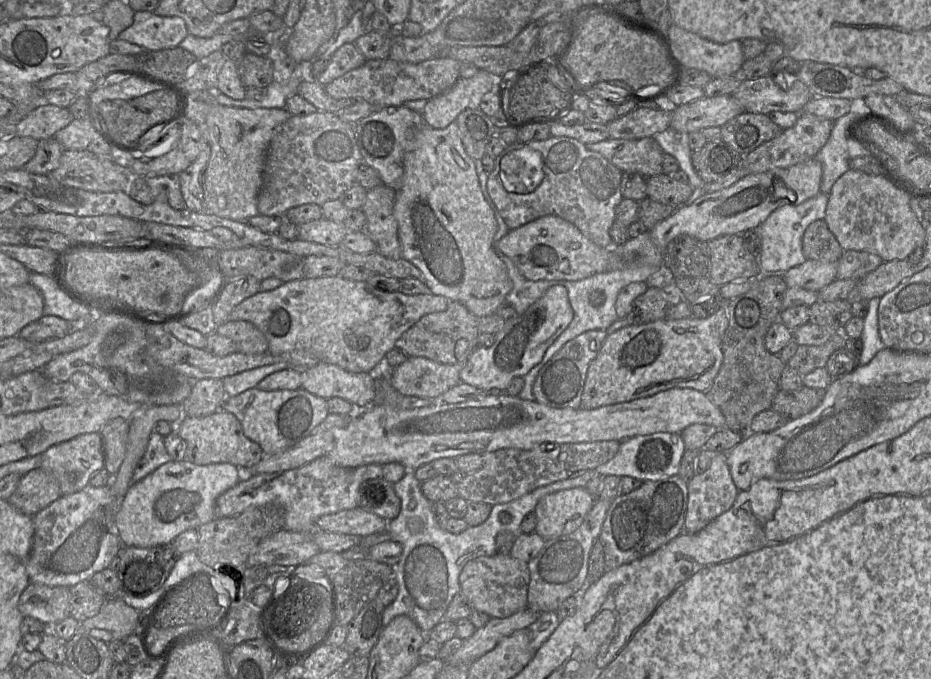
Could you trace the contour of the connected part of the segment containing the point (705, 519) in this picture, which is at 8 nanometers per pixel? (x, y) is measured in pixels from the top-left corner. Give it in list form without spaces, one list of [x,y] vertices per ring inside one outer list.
[[[716,453],[708,469],[703,473],[695,474],[688,482],[688,504],[684,532],[689,534],[700,532],[714,519],[732,507],[739,491],[730,474],[727,453]]]

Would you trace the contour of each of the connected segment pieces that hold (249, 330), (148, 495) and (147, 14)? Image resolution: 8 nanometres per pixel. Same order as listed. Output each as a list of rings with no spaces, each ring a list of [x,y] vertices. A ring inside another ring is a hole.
[[[228,320],[217,326],[216,333],[231,339],[238,351],[245,354],[262,354],[268,352],[268,340],[252,323],[244,320]]]
[[[170,461],[133,483],[115,516],[123,546],[154,547],[172,543],[181,533],[198,529],[215,519],[215,503],[225,491],[243,479],[244,471],[230,463],[197,465]]]
[[[137,11],[134,14],[133,23],[123,30],[118,38],[137,44],[146,51],[158,51],[179,46],[187,35],[186,23],[180,17],[160,16],[155,11]]]

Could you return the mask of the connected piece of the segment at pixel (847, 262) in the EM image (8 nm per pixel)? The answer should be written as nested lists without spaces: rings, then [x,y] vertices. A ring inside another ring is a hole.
[[[844,251],[838,261],[837,279],[860,280],[874,271],[883,260],[878,255],[864,251]]]

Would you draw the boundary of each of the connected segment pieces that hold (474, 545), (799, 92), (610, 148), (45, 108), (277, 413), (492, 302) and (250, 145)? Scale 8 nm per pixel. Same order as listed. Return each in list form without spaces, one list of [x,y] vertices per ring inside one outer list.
[[[408,470],[404,477],[394,484],[394,489],[401,500],[399,515],[388,521],[387,531],[391,540],[402,545],[402,554],[394,566],[398,582],[398,594],[395,600],[385,607],[383,627],[395,617],[410,617],[419,629],[427,634],[445,617],[445,612],[453,597],[460,592],[459,575],[464,565],[480,556],[492,556],[497,553],[496,536],[501,531],[509,531],[517,537],[520,524],[526,514],[533,512],[538,501],[559,490],[586,487],[587,483],[599,476],[596,470],[587,470],[582,474],[537,488],[533,492],[514,501],[492,506],[488,518],[478,526],[469,526],[459,534],[452,534],[440,527],[431,511],[431,502],[421,490],[421,482],[414,471]]]
[[[772,75],[744,80],[732,95],[745,112],[766,115],[777,111],[800,113],[813,97],[800,79],[796,78],[788,89],[783,89]]]
[[[653,137],[607,139],[586,146],[601,154],[622,172],[639,173],[645,178],[662,173],[664,152]]]
[[[40,103],[24,118],[14,123],[14,134],[40,141],[49,139],[73,120],[69,108],[50,103]]]
[[[255,387],[236,396],[225,397],[221,409],[237,417],[245,436],[259,444],[264,455],[277,454],[295,446],[329,414],[327,400],[304,388],[263,391]]]
[[[456,121],[449,124],[444,129],[435,129],[425,125],[413,143],[413,149],[407,151],[403,157],[403,179],[402,186],[396,191],[395,201],[393,206],[393,215],[398,224],[398,238],[401,245],[402,258],[416,266],[425,278],[425,283],[430,293],[441,295],[451,301],[462,303],[475,317],[481,318],[495,314],[496,310],[506,302],[506,296],[513,288],[513,282],[509,277],[508,270],[504,262],[498,257],[493,248],[493,239],[498,231],[498,223],[494,212],[486,202],[474,160],[467,154],[462,139],[459,135],[458,124]]]
[[[216,91],[214,104],[207,114],[206,120],[204,122],[204,133],[205,142],[207,142],[211,147],[211,155],[208,161],[207,168],[203,174],[203,191],[204,191],[204,212],[207,214],[213,214],[222,218],[228,218],[235,221],[247,221],[249,218],[259,215],[258,204],[258,194],[260,193],[262,187],[262,172],[264,170],[264,164],[266,160],[267,150],[272,140],[276,129],[285,123],[292,115],[286,108],[239,108],[221,105],[216,102]]]

